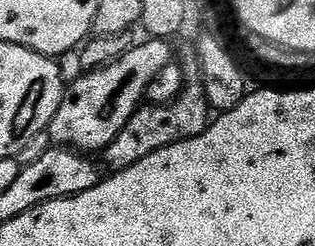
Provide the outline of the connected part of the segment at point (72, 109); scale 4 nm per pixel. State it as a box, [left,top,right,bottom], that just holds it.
[48,38,171,152]

